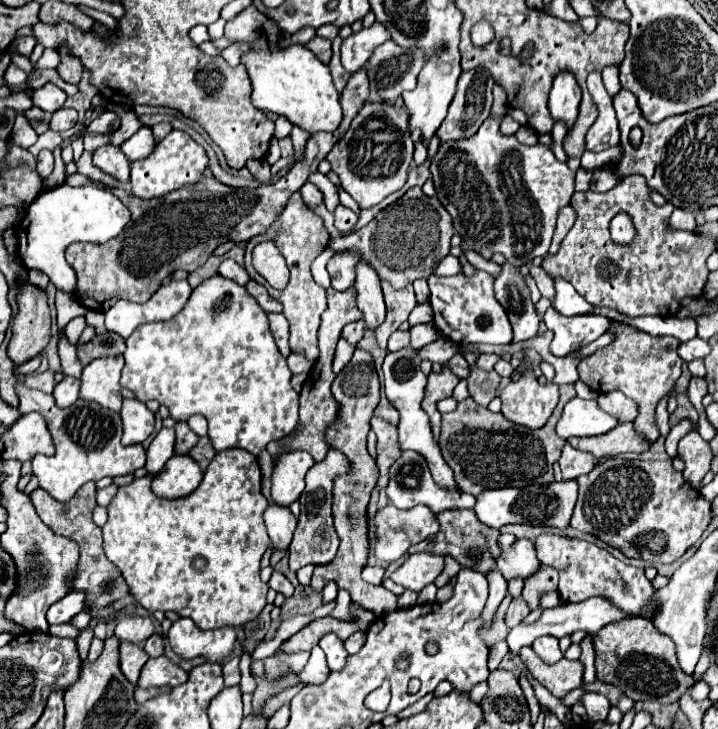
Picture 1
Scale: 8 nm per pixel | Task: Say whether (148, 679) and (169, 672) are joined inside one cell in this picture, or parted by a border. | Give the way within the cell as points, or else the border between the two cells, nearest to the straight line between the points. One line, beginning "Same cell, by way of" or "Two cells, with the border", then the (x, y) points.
Same cell, by way of (158, 673)

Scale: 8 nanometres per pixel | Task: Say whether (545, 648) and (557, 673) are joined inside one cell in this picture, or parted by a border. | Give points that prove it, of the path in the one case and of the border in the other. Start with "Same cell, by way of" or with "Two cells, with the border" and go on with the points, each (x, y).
Two cells, with the border (532, 647), (534, 649), (534, 652), (546, 664), (552, 665), (558, 663), (561, 659), (563, 659)

